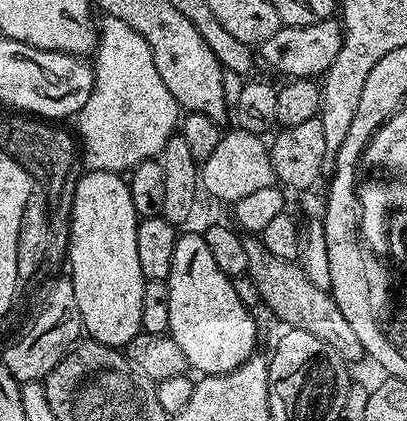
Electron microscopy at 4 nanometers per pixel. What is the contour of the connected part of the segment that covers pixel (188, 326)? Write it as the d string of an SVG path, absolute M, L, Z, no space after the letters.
M183 231L176 242L176 250L172 254L172 270L165 280L168 286L168 335L184 350L184 358L188 358L191 369L195 373L215 376L231 372L255 355L258 344L258 324L254 321L255 313L240 302L234 289L231 277L216 266L216 258L212 258L212 250L208 250L205 235Z

